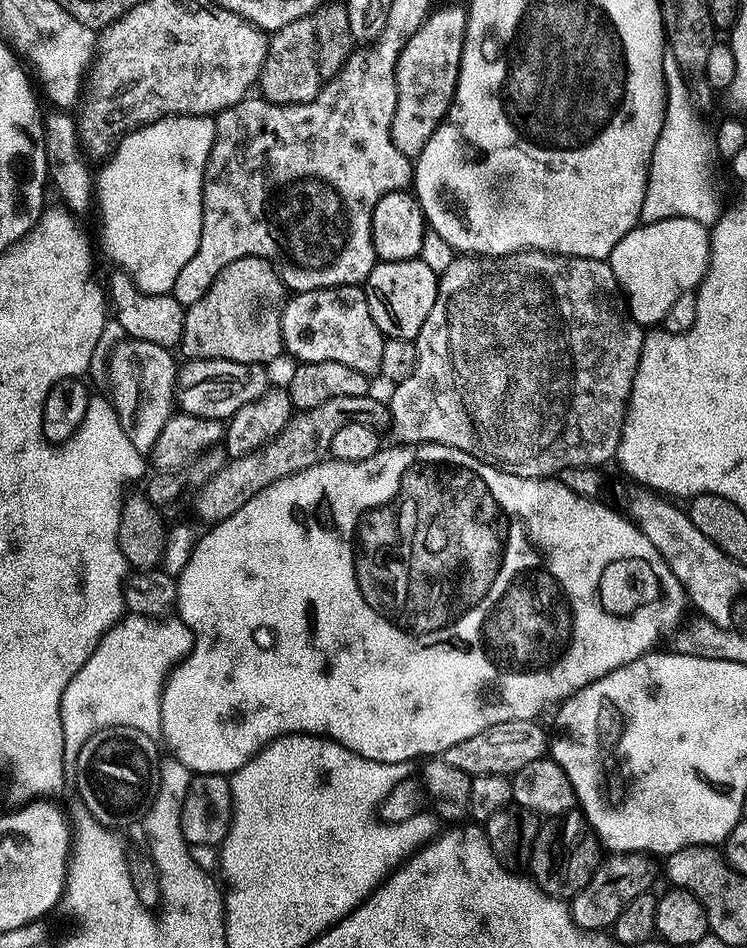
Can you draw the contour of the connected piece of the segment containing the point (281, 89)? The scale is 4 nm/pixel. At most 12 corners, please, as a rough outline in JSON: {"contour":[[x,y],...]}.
{"contour":[[312,16],[271,33],[258,77],[271,104],[320,93]]}

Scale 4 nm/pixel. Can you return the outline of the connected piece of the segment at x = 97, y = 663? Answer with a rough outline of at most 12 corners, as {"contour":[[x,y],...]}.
{"contour":[[125,615],[62,694],[64,788],[107,728],[162,736],[179,618]]}

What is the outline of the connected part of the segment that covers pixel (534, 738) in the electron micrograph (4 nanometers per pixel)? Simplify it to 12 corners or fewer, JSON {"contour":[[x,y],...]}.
{"contour":[[515,720],[465,738],[442,758],[470,777],[511,777],[545,759],[549,733]]}

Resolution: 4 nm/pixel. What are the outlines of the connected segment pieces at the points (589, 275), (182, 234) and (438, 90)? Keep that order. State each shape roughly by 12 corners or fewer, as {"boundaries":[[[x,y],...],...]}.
{"boundaries":[[[456,258],[393,441],[535,480],[620,445],[607,260]],[[212,116],[120,139],[94,180],[104,252],[167,296],[202,234]],[[429,12],[396,67],[392,141],[422,154],[456,99],[468,13]]]}

